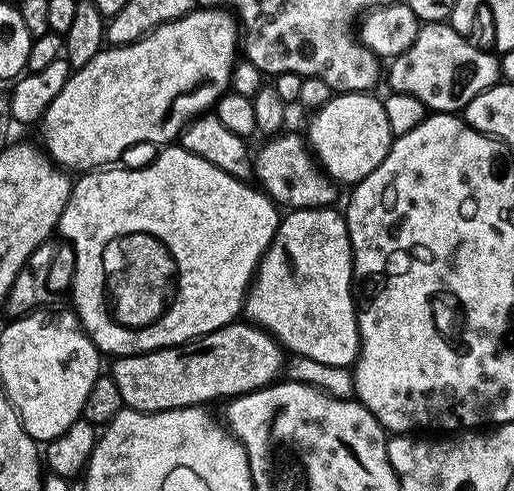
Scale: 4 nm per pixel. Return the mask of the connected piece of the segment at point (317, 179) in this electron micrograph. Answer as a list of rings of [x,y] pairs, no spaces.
[[[290,130],[273,134],[252,157],[255,180],[278,205],[294,208],[328,208],[336,205],[338,185],[319,167],[308,143]]]

